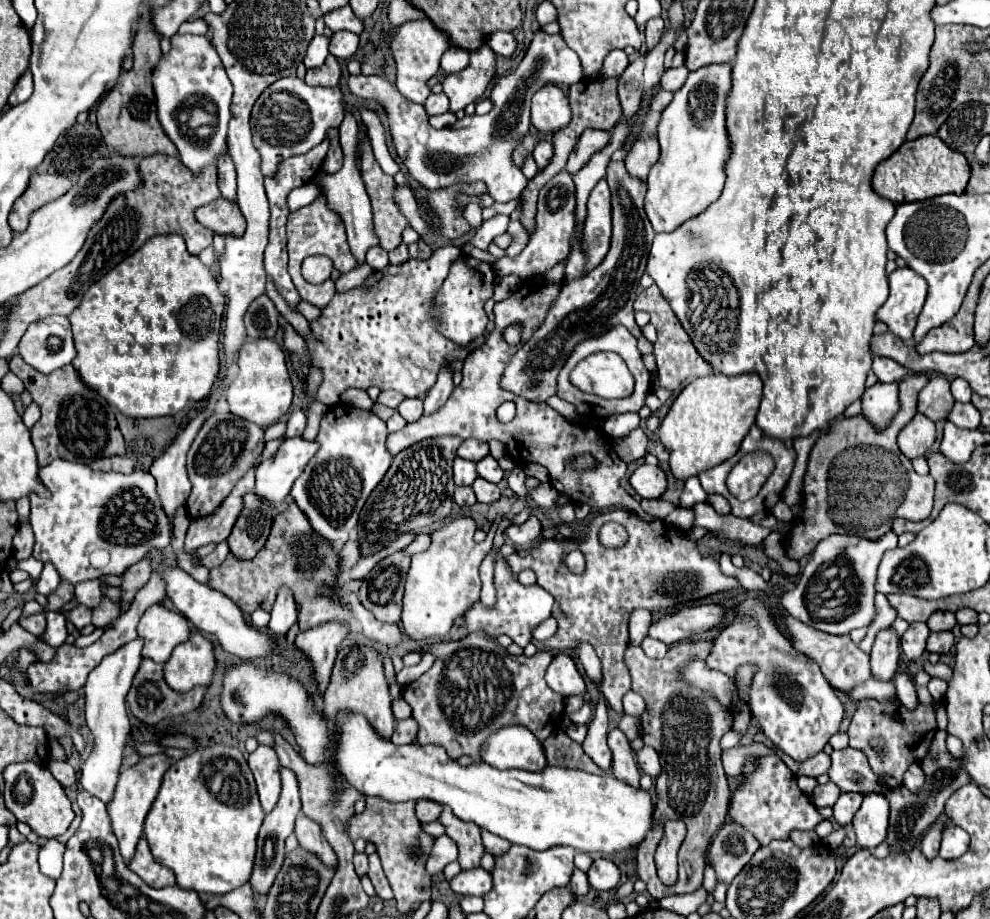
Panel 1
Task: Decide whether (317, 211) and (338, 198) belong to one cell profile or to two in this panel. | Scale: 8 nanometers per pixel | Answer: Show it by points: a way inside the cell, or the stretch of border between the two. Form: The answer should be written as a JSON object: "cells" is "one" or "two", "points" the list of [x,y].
{"cells":"two","points":[[320,178],[324,186],[328,205],[337,214],[341,215],[345,223],[348,247],[350,247],[350,251],[355,257],[356,267]]}

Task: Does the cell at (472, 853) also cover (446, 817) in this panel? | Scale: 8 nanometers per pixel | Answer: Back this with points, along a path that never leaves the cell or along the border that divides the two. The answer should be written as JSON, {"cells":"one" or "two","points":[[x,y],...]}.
{"cells":"one","points":[[469,854],[466,842]]}

